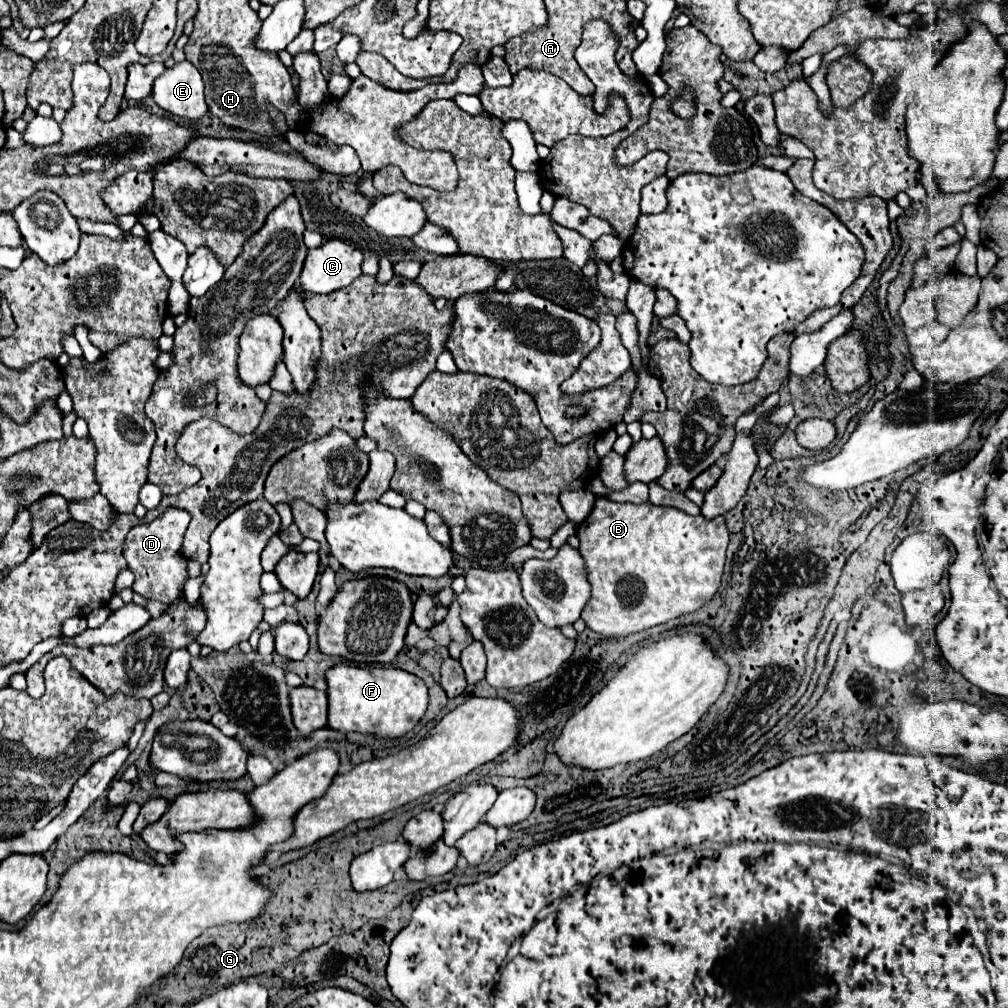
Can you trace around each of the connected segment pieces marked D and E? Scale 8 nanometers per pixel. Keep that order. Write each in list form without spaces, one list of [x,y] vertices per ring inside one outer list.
[[[169,508],[151,524],[139,524],[129,530],[123,546],[123,556],[129,562],[129,570],[135,574],[133,592],[141,594],[147,600],[159,600],[165,604],[173,604],[181,596],[183,582],[187,580],[187,560],[179,554],[179,548],[189,520],[189,512]]]
[[[187,60],[157,76],[151,96],[157,106],[187,120],[199,120],[209,110],[205,104],[201,74]]]

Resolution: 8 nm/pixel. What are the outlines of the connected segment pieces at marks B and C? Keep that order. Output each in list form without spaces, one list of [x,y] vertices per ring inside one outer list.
[[[597,498],[593,512],[577,528],[577,538],[581,542],[579,552],[585,560],[591,584],[591,600],[587,602],[581,618],[593,632],[607,638],[629,636],[639,630],[659,626],[707,604],[721,586],[725,550],[729,544],[729,532],[721,516],[705,520],[701,514],[689,516],[677,508],[653,506],[651,502],[619,504],[605,498]]]
[[[333,238],[317,248],[311,248],[301,272],[301,286],[305,292],[331,294],[349,286],[361,272],[363,254],[357,248]]]

